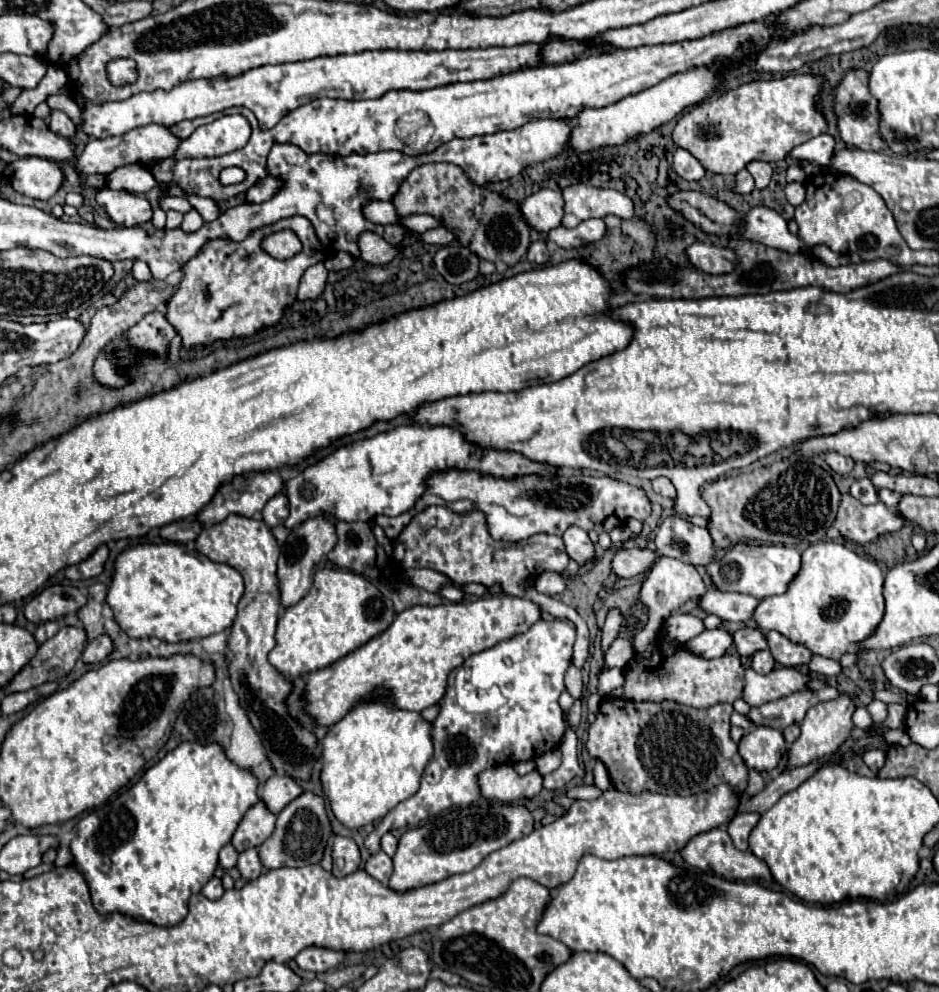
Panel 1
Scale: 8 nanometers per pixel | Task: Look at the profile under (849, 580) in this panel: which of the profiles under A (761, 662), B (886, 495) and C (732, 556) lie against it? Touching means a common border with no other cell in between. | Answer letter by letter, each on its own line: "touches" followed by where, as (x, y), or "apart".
A: apart
B: apart
C: touches (790, 580)

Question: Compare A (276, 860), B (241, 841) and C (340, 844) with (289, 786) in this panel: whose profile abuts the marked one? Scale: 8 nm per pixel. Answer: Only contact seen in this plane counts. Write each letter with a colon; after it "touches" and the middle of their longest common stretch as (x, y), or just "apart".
A: touches (289, 803)
B: touches (267, 807)
C: apart

